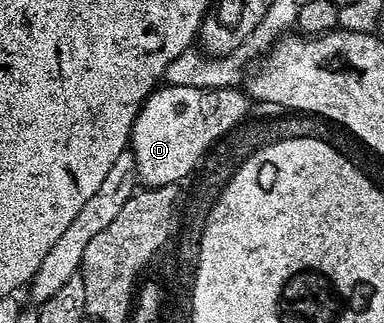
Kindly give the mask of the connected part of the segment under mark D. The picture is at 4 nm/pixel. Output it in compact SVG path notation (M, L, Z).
M238 86L207 90L156 87L131 126L129 150L135 159L138 182L147 187L165 187L179 185L186 175L194 176L211 147L248 118L247 103L248 96Z

